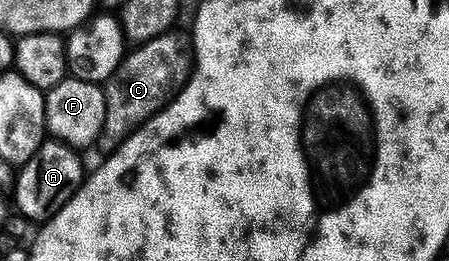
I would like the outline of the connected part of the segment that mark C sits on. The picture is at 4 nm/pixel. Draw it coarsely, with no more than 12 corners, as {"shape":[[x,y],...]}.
{"shape":[[189,35],[127,51],[106,80],[109,154],[174,99],[194,71]]}

